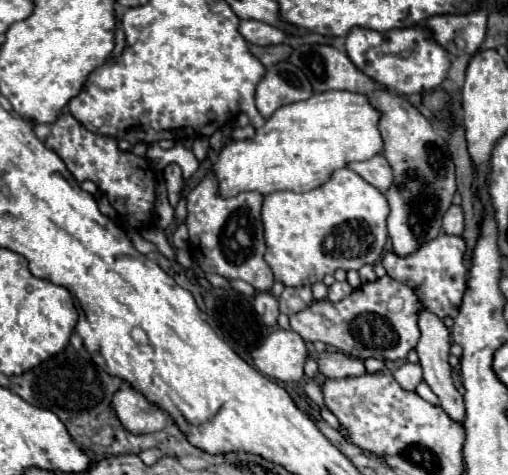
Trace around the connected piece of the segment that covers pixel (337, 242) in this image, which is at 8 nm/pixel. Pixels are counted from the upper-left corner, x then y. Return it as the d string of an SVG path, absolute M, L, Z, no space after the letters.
M346 167L334 171L324 185L308 193L278 191L266 195L260 215L264 221L264 241L266 241L264 261L270 265L274 279L284 287L300 287L300 285L312 287L314 283L322 281L324 275L332 275L336 269L350 271L350 269L360 269L362 265L374 265L382 255L382 249L388 239L386 197L374 185L366 183L358 173Z

